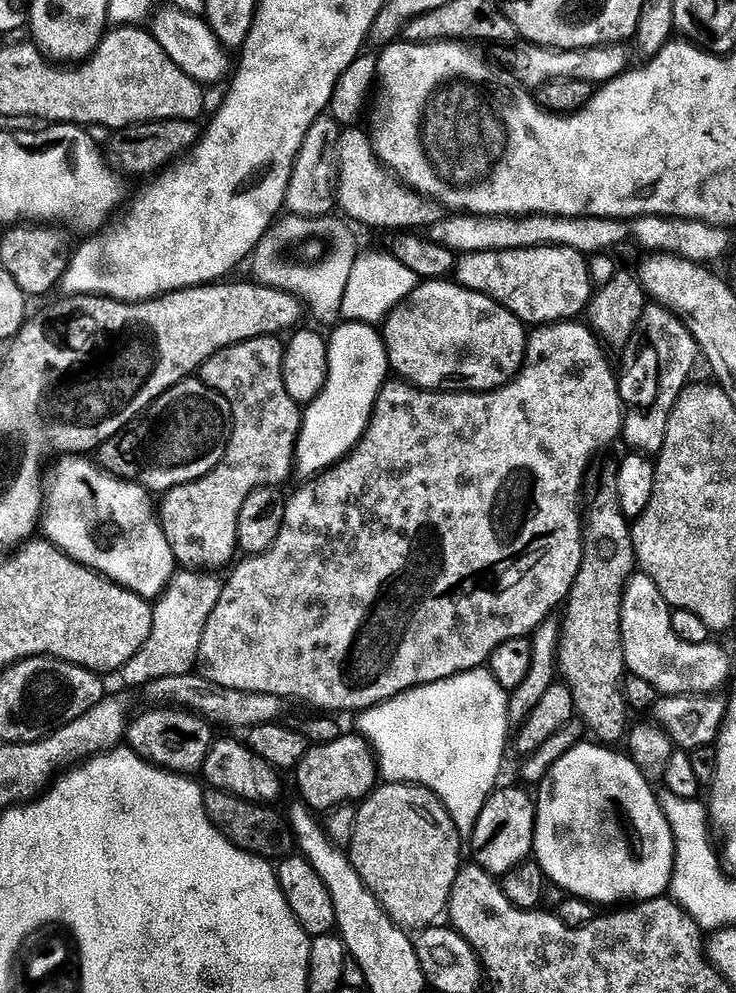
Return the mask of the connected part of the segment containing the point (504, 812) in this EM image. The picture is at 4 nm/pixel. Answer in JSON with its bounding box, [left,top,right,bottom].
[470,788,536,878]

